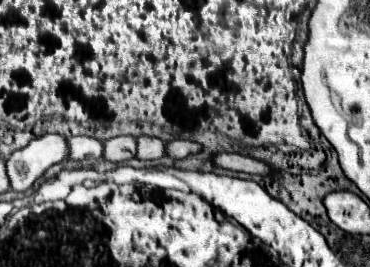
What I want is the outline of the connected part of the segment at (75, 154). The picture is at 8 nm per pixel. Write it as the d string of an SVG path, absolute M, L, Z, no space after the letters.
M72 136L66 138L68 144L68 160L88 160L102 156L102 142L88 136Z

